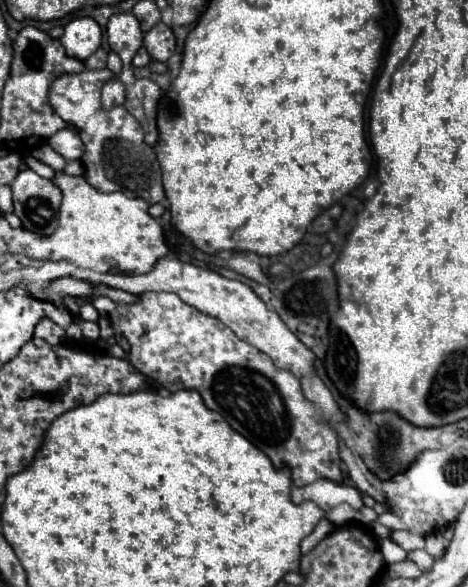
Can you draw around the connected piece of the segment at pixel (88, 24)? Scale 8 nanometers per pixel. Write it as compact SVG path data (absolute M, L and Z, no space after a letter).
M80 16L66 24L60 40L62 40L68 56L86 60L101 46L102 28L94 18Z

